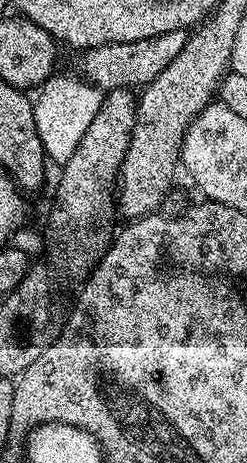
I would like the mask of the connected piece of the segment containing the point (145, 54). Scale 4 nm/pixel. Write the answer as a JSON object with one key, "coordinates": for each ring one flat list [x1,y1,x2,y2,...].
{"coordinates":[[175,29,140,41,104,44,85,50,83,54,85,78,104,91,143,87,152,82,163,69,170,67,172,60,182,51,185,40,185,30]]}

